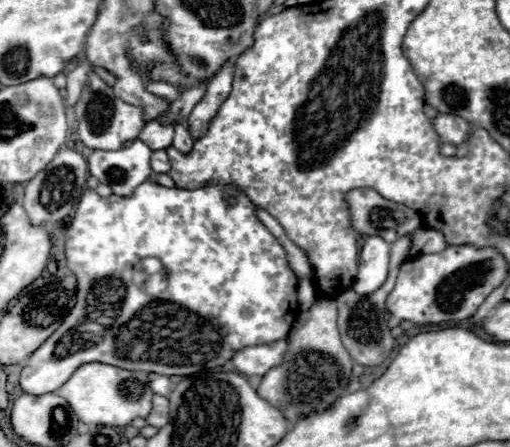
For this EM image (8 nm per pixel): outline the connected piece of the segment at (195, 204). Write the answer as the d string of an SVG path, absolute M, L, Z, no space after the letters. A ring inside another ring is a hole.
M147 180L147 182L139 184L131 196L111 194L107 198L103 198L95 190L87 188L81 196L77 212L67 230L65 256L67 256L67 268L71 270L71 274L77 276L75 306L69 310L69 314L65 316L61 326L29 356L29 362L23 368L21 380L19 380L23 392L27 392L27 394L47 394L47 392L59 390L73 376L73 372L79 366L89 364L89 362L103 362L103 364L111 364L111 366L125 368L125 370L145 370L145 372L157 372L157 374L165 374L165 376L173 376L173 374L191 376L201 370L213 370L213 368L223 366L233 356L233 352L237 352L241 348L255 346L255 344L271 344L275 340L285 338L293 320L299 314L297 312L297 296L295 296L297 294L297 276L287 262L287 254L285 254L283 246L259 222L259 218L255 216L255 206L249 202L245 192L241 192L237 186L231 186L231 184L205 184L195 190L185 190L185 188L165 188L157 182ZM147 256L155 256L161 262L165 262L165 268L169 274L169 286L159 296L149 296L133 284L133 268Z

